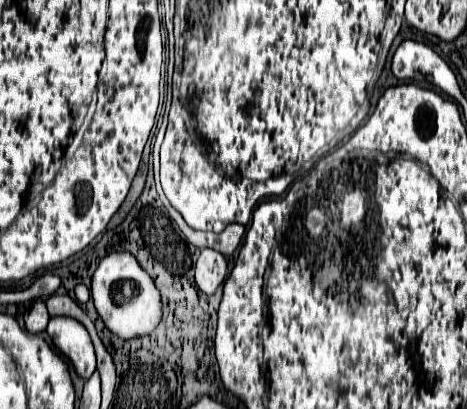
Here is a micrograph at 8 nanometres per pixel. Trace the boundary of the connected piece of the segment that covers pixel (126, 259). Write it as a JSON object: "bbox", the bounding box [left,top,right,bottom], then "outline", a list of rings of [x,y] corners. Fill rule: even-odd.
{"bbox":[91,252,161,338],"outline":[[[113,252],[99,262],[93,274],[91,296],[105,326],[119,338],[137,338],[149,334],[161,320],[159,290],[129,252]]]}

